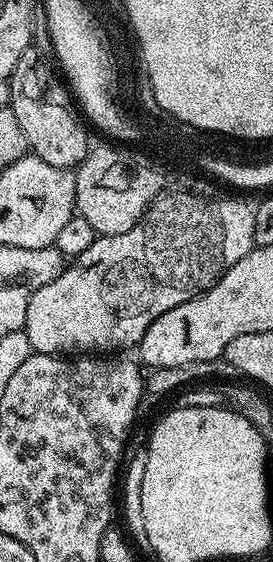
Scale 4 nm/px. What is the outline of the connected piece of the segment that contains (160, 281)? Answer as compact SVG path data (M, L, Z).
M168 188L155 198L155 202L145 211L143 218L133 227L129 227L125 235L96 236L93 247L81 251L81 255L77 255L70 264L64 267L61 275L53 279L53 283L33 291L31 301L27 304L25 323L21 333L22 336L27 336L28 343L32 345L30 348L34 352L56 355L111 355L114 354L111 353L114 349L127 349L130 345L131 348L138 346L145 331L149 331L149 327L161 315L165 315L165 311L173 311L173 307L181 307L181 303L193 299L198 293L204 293L209 287L216 285L225 275L225 271L233 267L233 263L245 259L245 255L249 255L252 249L256 248L255 211L250 204L247 206L239 197L202 197L201 194L190 193L187 189L170 189Z

